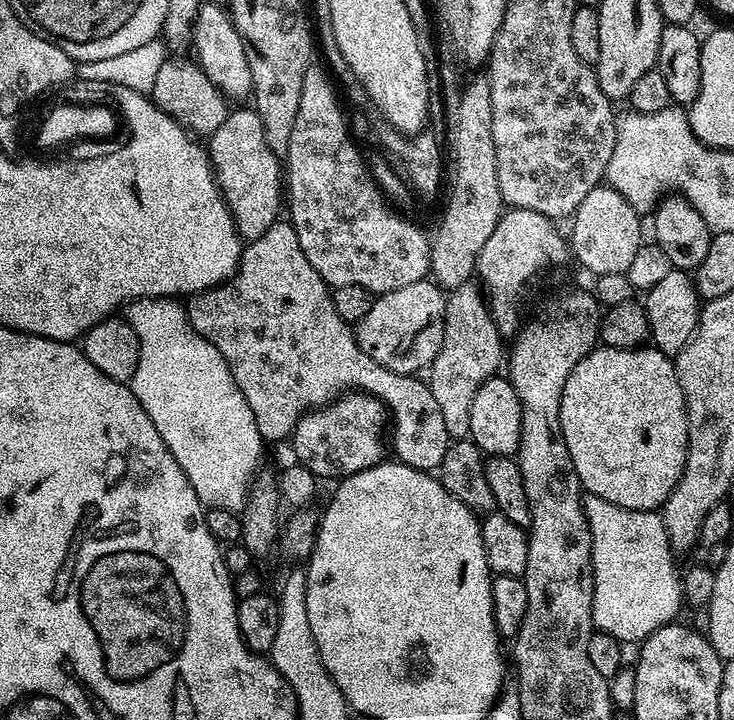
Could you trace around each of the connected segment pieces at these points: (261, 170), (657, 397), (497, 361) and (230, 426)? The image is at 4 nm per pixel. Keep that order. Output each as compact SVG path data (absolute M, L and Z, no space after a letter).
M255 107L240 108L237 112L236 109L229 111L226 122L222 122L222 126L218 126L218 130L214 130L214 134L207 137L206 151L241 241L262 238L262 234L266 234L266 230L270 230L270 226L282 216L282 160L274 154L274 150L270 150L262 118L256 113Z
M654 346L638 348L593 348L574 370L570 370L570 378L566 378L566 390L562 390L562 406L560 407L562 422L562 438L566 438L566 450L570 450L570 462L574 462L574 470L580 479L581 489L589 496L597 496L614 506L622 506L626 510L650 512L659 509L668 501L668 495L674 490L682 470L686 466L686 450L688 449L688 411L684 405L682 386L678 382L678 374L673 357L664 355Z
M475 281L453 289L446 298L443 342L434 362L429 365L428 385L451 439L465 439L470 426L470 405L482 383L499 373L504 362L503 335L492 316L490 306Z
M147 296L134 300L127 305L126 319L138 334L140 343L138 370L134 370L134 378L130 382L134 398L138 398L142 410L146 410L150 422L154 422L154 430L162 434L162 442L166 442L170 454L174 454L186 478L190 478L194 494L198 494L204 505L239 513L248 498L252 481L258 475L266 441L258 434L250 402L242 398L242 390L238 390L238 382L234 382L234 374L230 374L226 358L222 358L215 346L206 342L206 338L202 338L202 334L190 326L188 309L179 299Z

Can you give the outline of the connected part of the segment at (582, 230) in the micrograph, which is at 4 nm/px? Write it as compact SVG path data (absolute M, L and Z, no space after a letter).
M601 186L590 190L590 194L586 194L586 198L582 198L582 206L578 206L576 215L571 217L570 225L572 224L572 236L570 232L570 252L582 267L588 272L593 272L593 277L599 278L606 274L618 274L619 272L627 273L630 270L630 262L634 262L634 254L638 254L642 243L642 237L640 237L640 220L642 220L641 213L634 210L634 206L630 206L630 202L626 202L626 198L622 198L622 194L618 194L618 190L607 186Z

